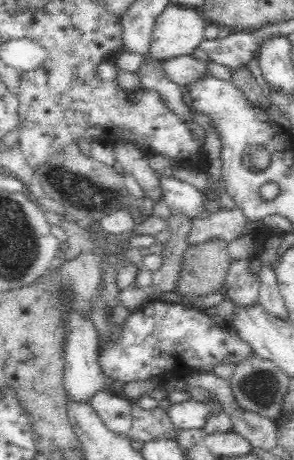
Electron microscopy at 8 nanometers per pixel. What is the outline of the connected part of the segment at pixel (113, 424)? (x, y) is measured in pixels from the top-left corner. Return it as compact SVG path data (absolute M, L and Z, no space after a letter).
M107 390L95 394L89 404L96 410L103 424L119 436L128 436L132 424L133 401L119 396L112 395Z

